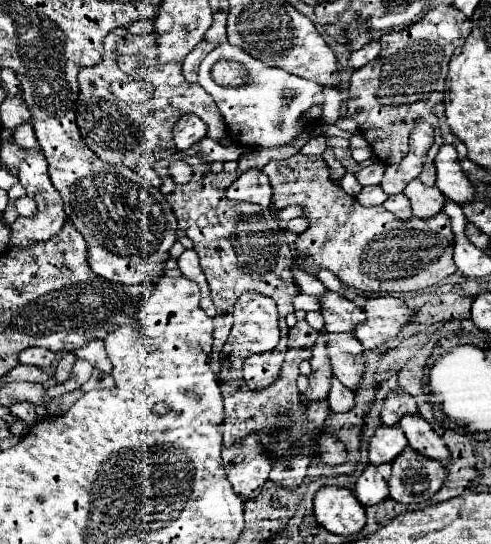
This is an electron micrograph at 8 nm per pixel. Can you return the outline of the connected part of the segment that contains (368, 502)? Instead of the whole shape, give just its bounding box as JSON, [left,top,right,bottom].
[355,464,391,506]

